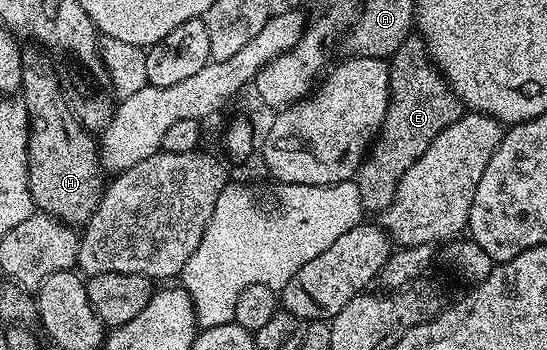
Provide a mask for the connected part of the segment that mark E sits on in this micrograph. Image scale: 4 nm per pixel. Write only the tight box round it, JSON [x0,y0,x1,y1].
[355,34,463,212]

